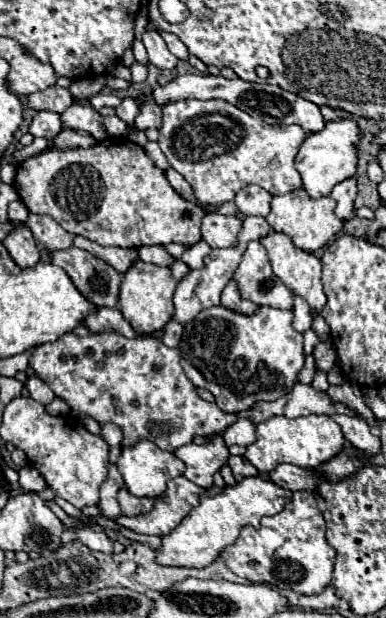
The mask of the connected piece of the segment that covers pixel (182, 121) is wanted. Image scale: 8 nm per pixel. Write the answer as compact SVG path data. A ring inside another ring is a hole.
M177 100L163 106L159 146L203 204L221 206L247 184L257 184L273 196L301 188L295 156L305 136L301 126L265 124L225 100Z

